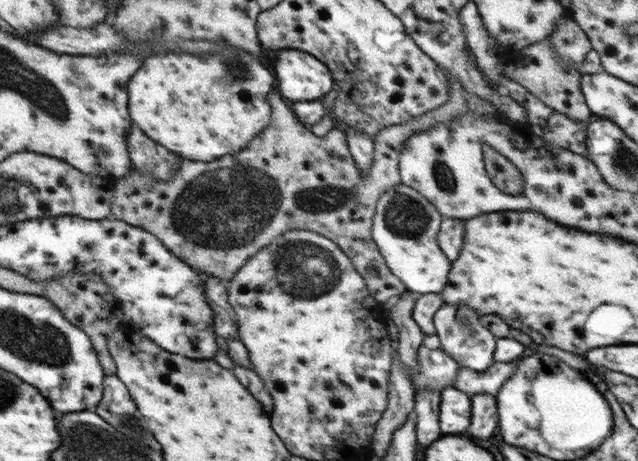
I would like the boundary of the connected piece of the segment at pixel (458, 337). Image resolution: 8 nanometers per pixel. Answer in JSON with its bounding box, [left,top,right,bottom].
[434,303,498,372]

